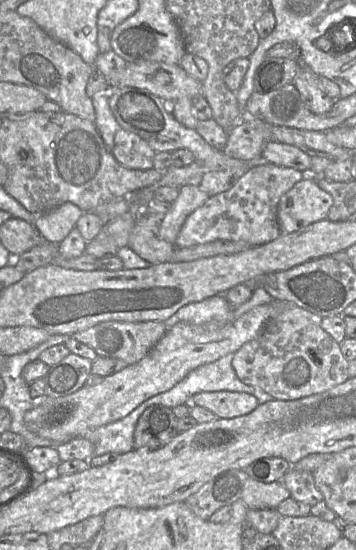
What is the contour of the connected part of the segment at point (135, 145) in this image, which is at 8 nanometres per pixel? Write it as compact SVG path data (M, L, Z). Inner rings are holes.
M120 128L110 150L116 161L130 169L148 170L153 167L155 151L137 134Z

